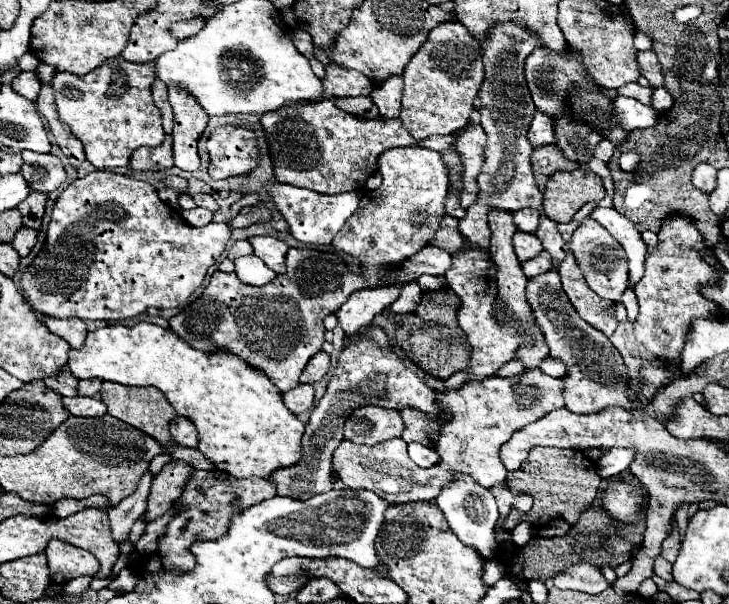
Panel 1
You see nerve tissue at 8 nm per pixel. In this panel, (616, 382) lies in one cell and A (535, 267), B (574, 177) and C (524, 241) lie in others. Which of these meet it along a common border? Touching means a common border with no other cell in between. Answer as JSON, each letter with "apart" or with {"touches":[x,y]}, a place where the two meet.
{"A":{"touches":[546,271]},"B":{"touches":[548,217]},"C":{"touches":[540,240]}}

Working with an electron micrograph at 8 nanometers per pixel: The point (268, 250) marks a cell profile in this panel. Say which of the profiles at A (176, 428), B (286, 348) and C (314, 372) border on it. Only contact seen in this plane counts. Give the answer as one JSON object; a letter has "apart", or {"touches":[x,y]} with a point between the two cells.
{"A":"apart","B":{"touches":[284,263]},"C":"apart"}

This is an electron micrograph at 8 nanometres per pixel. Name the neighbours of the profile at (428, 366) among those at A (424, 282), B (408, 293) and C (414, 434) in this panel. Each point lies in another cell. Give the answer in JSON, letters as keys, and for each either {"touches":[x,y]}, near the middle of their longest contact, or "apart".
{"A":{"touches":[434,290]},"B":{"touches":[414,309]},"C":"apart"}

